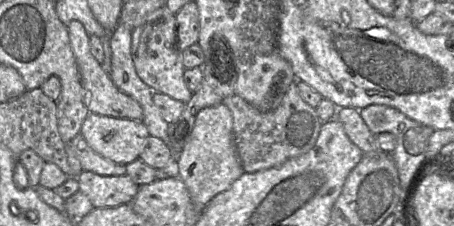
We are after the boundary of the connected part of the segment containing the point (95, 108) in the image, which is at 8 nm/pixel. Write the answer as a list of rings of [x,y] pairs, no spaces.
[[[73,20],[68,25],[70,44],[79,68],[81,83],[84,90],[84,101],[90,113],[115,118],[143,121],[143,109],[131,96],[119,90],[91,52],[89,34],[83,24]]]

